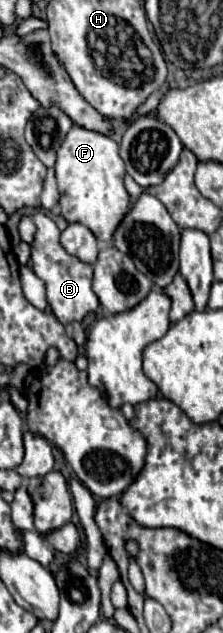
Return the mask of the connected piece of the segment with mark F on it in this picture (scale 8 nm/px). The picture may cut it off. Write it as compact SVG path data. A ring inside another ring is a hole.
M73 126L57 152L55 176L61 192L61 216L67 222L79 222L91 228L97 240L111 242L119 220L123 220L123 216L129 212L129 194L123 184L125 164L119 156L117 142L99 132Z

